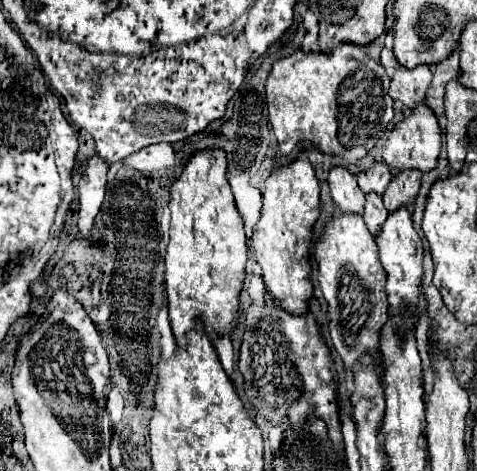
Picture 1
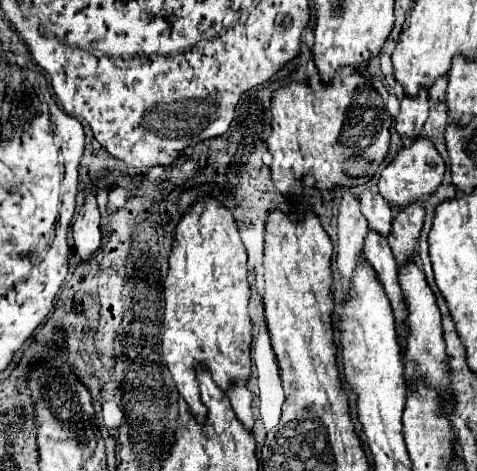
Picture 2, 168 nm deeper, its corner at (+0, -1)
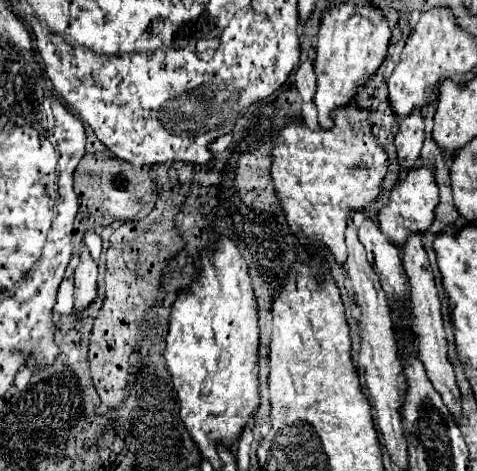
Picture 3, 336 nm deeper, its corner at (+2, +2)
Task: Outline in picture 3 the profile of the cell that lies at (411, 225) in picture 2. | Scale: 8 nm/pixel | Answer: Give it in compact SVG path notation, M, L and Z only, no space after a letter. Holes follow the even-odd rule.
M416 231L412 233L406 243L400 247L402 251L402 267L404 267L404 275L408 279L410 285L410 295L408 295L408 303L410 303L410 315L412 315L412 329L416 333L416 343L418 343L418 353L420 353L420 361L424 361L424 369L434 385L434 389L444 397L444 403L448 405L448 409L452 411L454 417L460 417L460 391L456 385L456 377L454 377L454 367L450 365L448 357L446 357L446 333L442 327L442 313L440 313L440 299L434 287L434 275L432 275L432 267L428 263L426 251L422 247L422 233Z

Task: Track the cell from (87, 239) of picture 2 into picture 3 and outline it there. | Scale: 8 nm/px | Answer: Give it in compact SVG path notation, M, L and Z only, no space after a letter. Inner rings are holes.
M82 241L80 249L80 263L74 271L74 309L82 311L96 299L96 261L90 257L86 243Z

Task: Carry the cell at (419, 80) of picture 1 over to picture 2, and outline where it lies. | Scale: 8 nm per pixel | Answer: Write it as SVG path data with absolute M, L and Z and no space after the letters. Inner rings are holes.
M420 90L418 96L402 98L400 114L396 118L396 130L402 138L416 140L422 134L422 126L428 116L428 92Z

